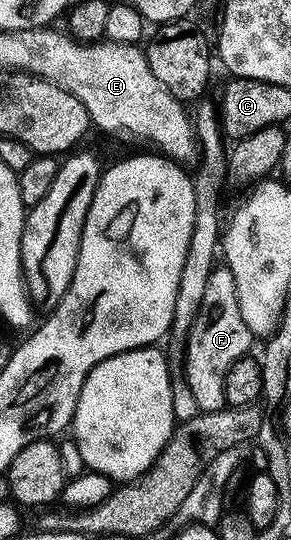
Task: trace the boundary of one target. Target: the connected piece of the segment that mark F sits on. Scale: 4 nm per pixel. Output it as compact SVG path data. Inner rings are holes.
M225 265L215 266L208 277L199 311L195 315L195 320L192 321L190 331L184 338L186 360L182 363L183 372L181 371L181 374L184 376L188 388L192 389L200 412L220 411L226 407L224 377L228 374L229 367L236 361L240 361L240 357L251 354L250 342L252 342L250 330L248 325L244 325L244 317L240 317L240 301L236 301L236 281L232 281L232 273Z

